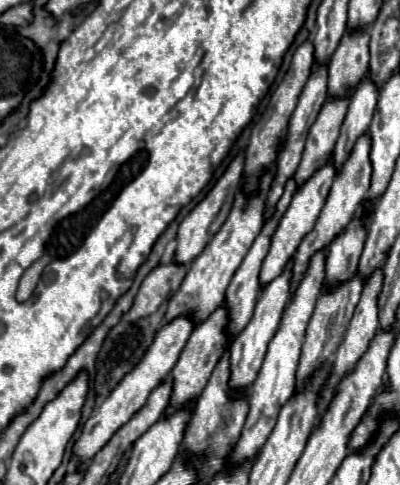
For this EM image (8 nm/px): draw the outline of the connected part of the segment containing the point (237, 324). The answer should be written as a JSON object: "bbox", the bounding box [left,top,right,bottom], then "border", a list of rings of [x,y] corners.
{"bbox":[226,180,296,334],"border":[[[288,180],[288,182],[286,182],[286,188],[284,188],[284,194],[282,194],[282,198],[280,198],[280,202],[278,202],[278,206],[276,206],[276,214],[264,224],[264,228],[262,228],[262,232],[258,234],[258,238],[254,240],[250,252],[248,252],[246,258],[242,260],[242,264],[240,264],[240,268],[236,270],[234,278],[230,280],[230,286],[228,286],[228,290],[226,290],[226,298],[228,298],[228,310],[232,310],[232,330],[236,330],[236,334],[240,334],[240,330],[244,330],[244,326],[248,324],[248,318],[252,318],[252,306],[256,306],[256,298],[258,298],[258,294],[260,294],[260,280],[258,280],[258,276],[260,276],[262,260],[264,260],[264,256],[268,254],[270,238],[272,238],[272,234],[274,234],[274,230],[276,230],[276,224],[278,224],[280,216],[282,216],[284,210],[288,208],[288,204],[290,204],[294,192],[296,192],[296,184],[294,184],[294,180]]]}

